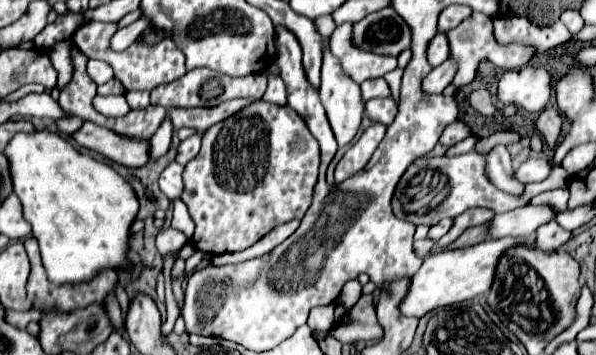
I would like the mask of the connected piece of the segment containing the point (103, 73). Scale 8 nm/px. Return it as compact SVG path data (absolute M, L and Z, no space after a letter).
M89 61L89 63L87 63L87 73L89 73L89 77L91 77L97 85L103 85L103 83L107 83L109 79L113 79L113 69L111 69L111 65L107 65L107 63L103 63L103 61Z

